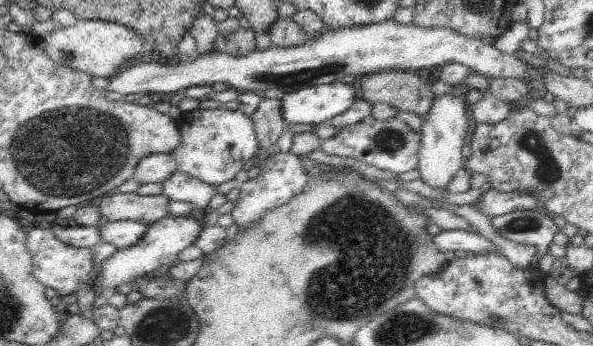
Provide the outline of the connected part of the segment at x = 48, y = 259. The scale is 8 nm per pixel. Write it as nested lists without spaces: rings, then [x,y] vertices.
[[[30,225],[26,228],[26,245],[32,253],[34,276],[43,286],[55,289],[58,295],[72,294],[89,280],[93,269],[91,249],[76,248],[60,242],[45,225]]]

